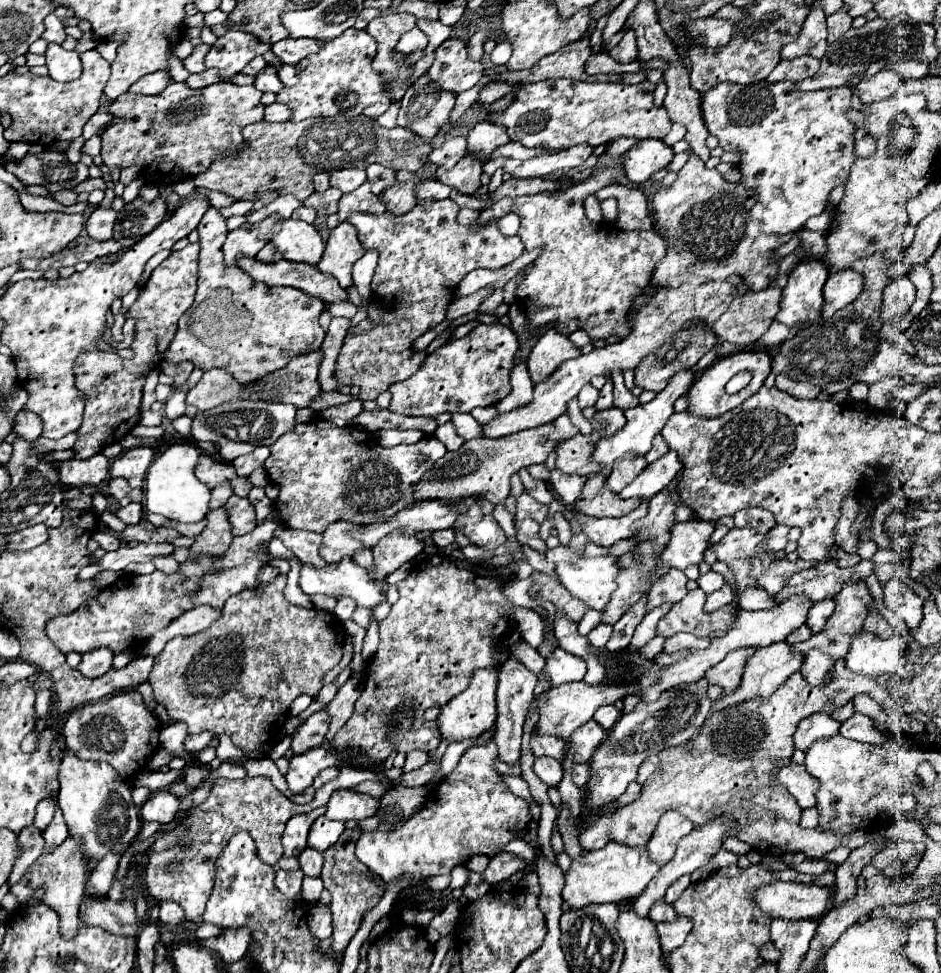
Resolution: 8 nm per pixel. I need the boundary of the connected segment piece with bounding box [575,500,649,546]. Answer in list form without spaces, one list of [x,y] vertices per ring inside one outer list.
[[[641,500],[641,504],[633,512],[621,518],[589,518],[575,512],[575,520],[583,526],[583,532],[589,536],[591,542],[599,546],[611,546],[617,540],[633,536],[635,522],[641,520],[647,514],[647,510],[649,510],[649,500]]]

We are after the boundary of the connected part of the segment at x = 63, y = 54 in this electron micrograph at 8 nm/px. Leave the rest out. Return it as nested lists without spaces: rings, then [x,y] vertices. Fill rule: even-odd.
[[[59,44],[47,46],[47,68],[49,76],[57,82],[71,82],[81,76],[81,60],[77,50],[65,50]]]

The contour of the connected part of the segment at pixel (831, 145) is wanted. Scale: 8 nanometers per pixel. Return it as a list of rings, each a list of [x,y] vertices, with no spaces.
[[[767,80],[739,86],[733,82],[721,82],[701,94],[701,112],[709,128],[709,134],[717,136],[719,146],[727,152],[741,152],[741,184],[757,192],[759,204],[765,208],[763,226],[775,234],[799,232],[811,216],[817,216],[825,210],[829,192],[843,184],[849,176],[851,164],[855,162],[853,154],[853,134],[859,128],[849,120],[851,88],[827,88],[817,92],[795,90],[793,82],[769,84]]]

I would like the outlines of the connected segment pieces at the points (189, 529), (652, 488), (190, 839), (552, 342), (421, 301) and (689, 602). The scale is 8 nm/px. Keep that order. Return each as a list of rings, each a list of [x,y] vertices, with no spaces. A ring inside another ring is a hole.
[[[161,518],[161,526],[169,526],[169,528],[175,528],[181,536],[189,536],[189,538],[195,538],[203,528],[205,528],[205,520],[197,522],[197,524],[177,524],[177,522],[171,522],[171,520],[165,520]]]
[[[669,450],[663,458],[655,460],[651,466],[647,466],[631,484],[627,484],[619,496],[623,500],[651,498],[657,492],[661,492],[677,476],[677,472],[681,468],[683,468],[683,464],[681,464],[679,456],[673,450]]]
[[[353,766],[341,768],[339,776],[333,782],[327,782],[323,788],[317,790],[313,802],[299,806],[291,802],[285,794],[281,794],[267,776],[257,778],[241,778],[241,780],[227,780],[217,778],[213,782],[213,788],[209,792],[209,798],[191,808],[189,814],[183,818],[183,822],[167,832],[159,832],[155,838],[155,844],[151,846],[151,854],[145,866],[145,884],[147,892],[155,900],[175,900],[185,910],[185,918],[191,922],[201,924],[201,916],[205,912],[207,898],[213,890],[213,878],[215,878],[215,860],[219,858],[221,850],[227,846],[233,834],[239,830],[247,830],[251,838],[259,838],[259,858],[267,864],[279,862],[283,854],[281,846],[281,834],[285,830],[285,822],[299,814],[299,812],[311,812],[319,806],[325,806],[331,792],[337,788],[351,788],[363,780],[377,780],[377,772],[373,770],[359,770]]]
[[[547,330],[535,344],[535,348],[531,350],[529,358],[527,358],[527,368],[531,374],[531,380],[537,384],[541,380],[545,380],[551,372],[555,372],[555,368],[559,368],[559,364],[567,358],[575,358],[579,356],[579,348],[575,348],[567,336],[559,334],[557,330]]]
[[[447,198],[447,200],[439,200],[439,202],[431,202],[431,200],[419,200],[417,206],[413,210],[409,210],[407,214],[391,214],[391,210],[385,210],[383,214],[371,214],[371,212],[351,212],[347,216],[347,222],[353,224],[359,232],[359,242],[363,244],[365,250],[377,250],[379,252],[379,262],[373,274],[373,282],[371,282],[371,290],[375,300],[387,310],[385,318],[381,322],[373,322],[373,320],[363,320],[357,326],[353,326],[343,342],[343,348],[339,352],[337,358],[337,380],[345,386],[359,386],[359,396],[361,400],[373,400],[377,398],[381,392],[389,390],[391,384],[395,382],[403,382],[407,376],[411,376],[421,362],[425,360],[425,352],[413,352],[409,344],[413,344],[411,340],[415,340],[417,336],[421,336],[425,330],[437,326],[447,312],[447,306],[451,304],[455,292],[457,292],[457,284],[463,280],[465,274],[469,274],[475,268],[503,268],[507,264],[511,264],[515,258],[519,258],[523,254],[523,242],[521,238],[515,236],[505,236],[499,232],[499,218],[493,218],[489,222],[485,222],[483,226],[477,224],[469,224],[463,226],[457,222],[457,212],[459,206]],[[401,304],[407,304],[405,308],[401,308]]]
[[[701,588],[689,592],[681,602],[677,602],[657,625],[659,636],[673,636],[677,632],[691,632],[695,636],[709,636],[713,630],[727,628],[735,620],[735,604],[727,604],[717,612],[703,612],[705,592]]]

